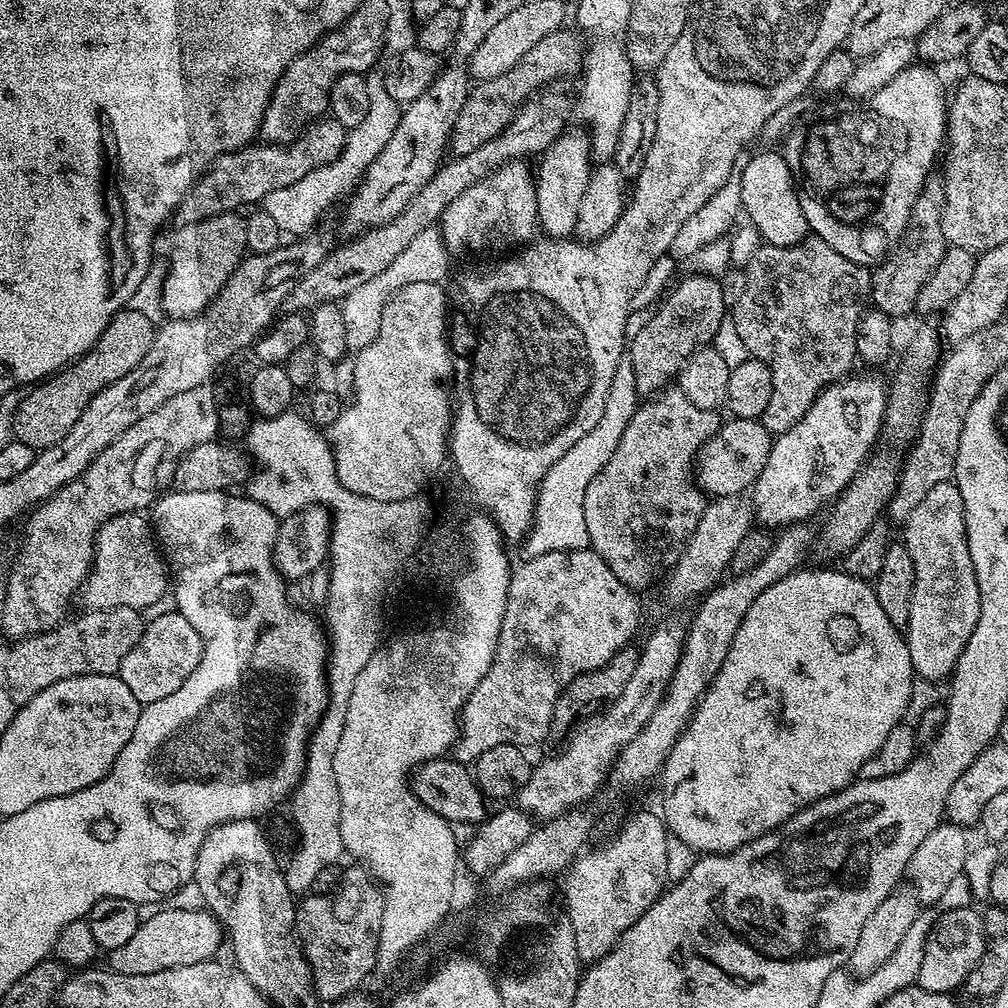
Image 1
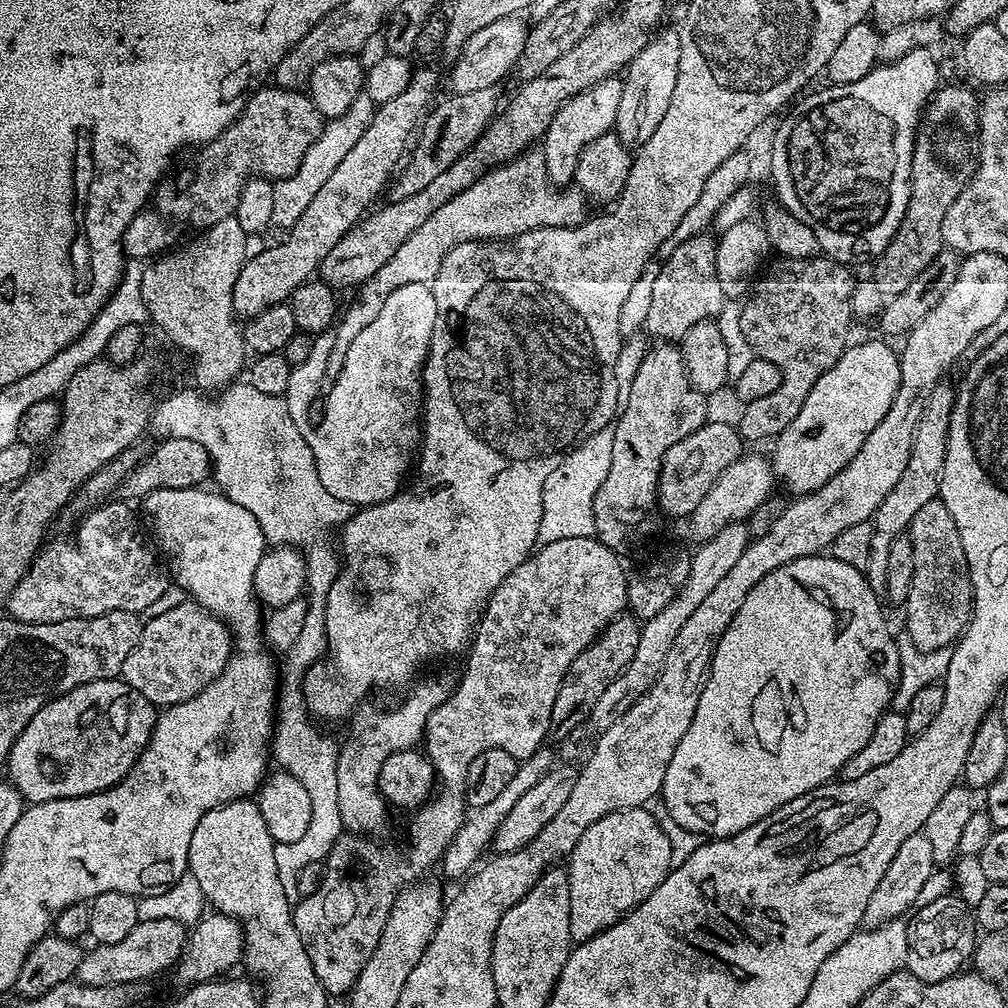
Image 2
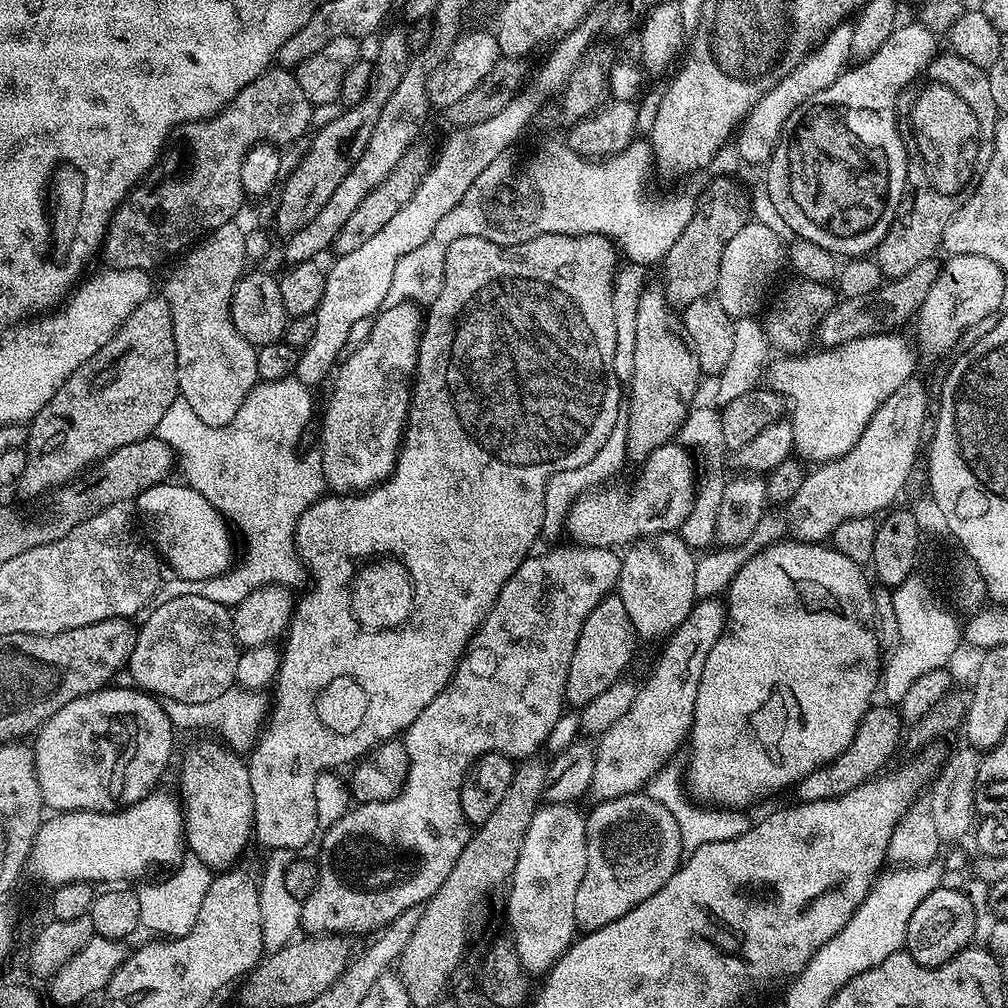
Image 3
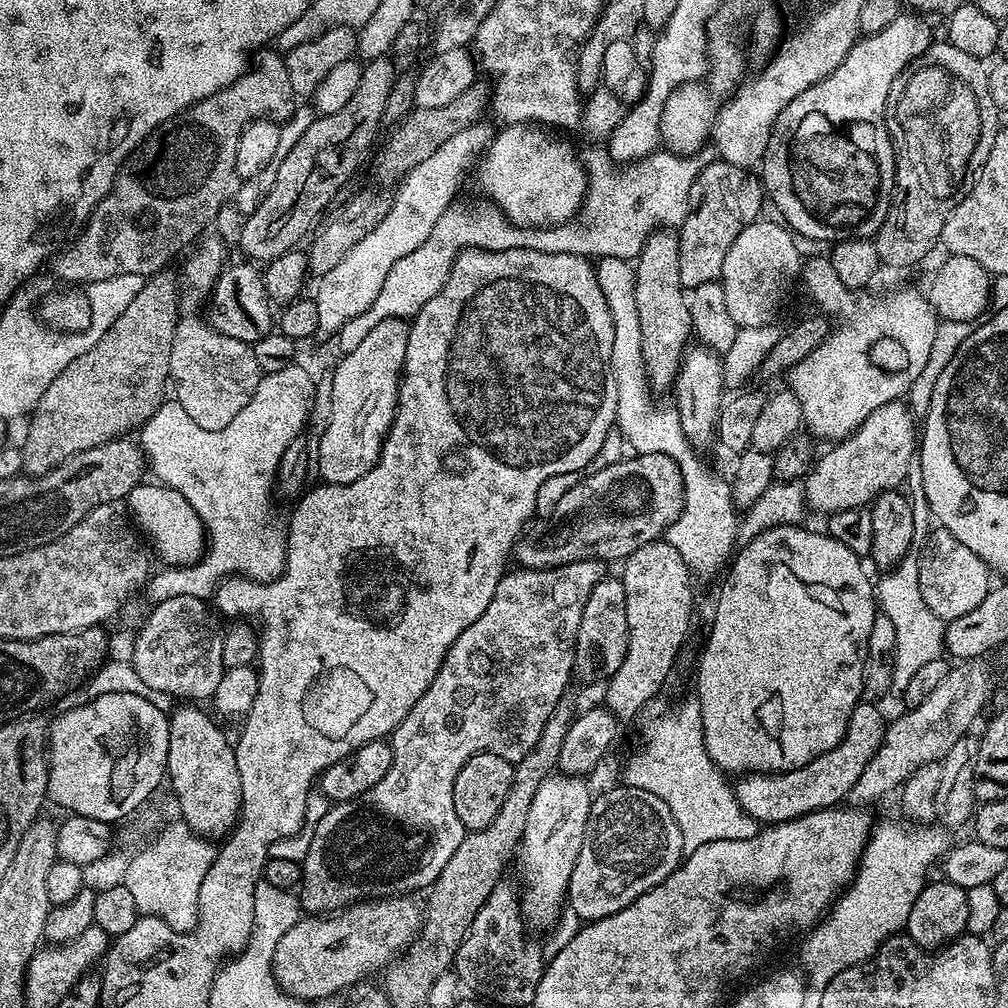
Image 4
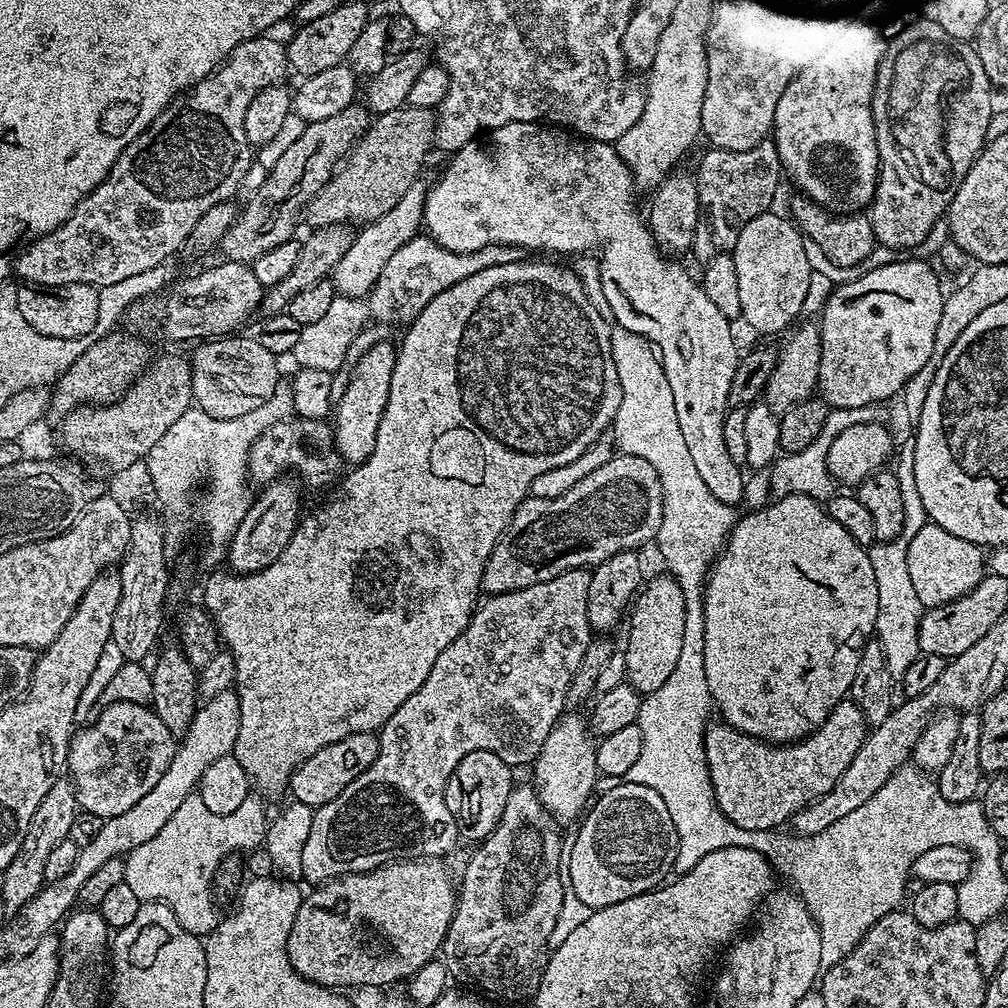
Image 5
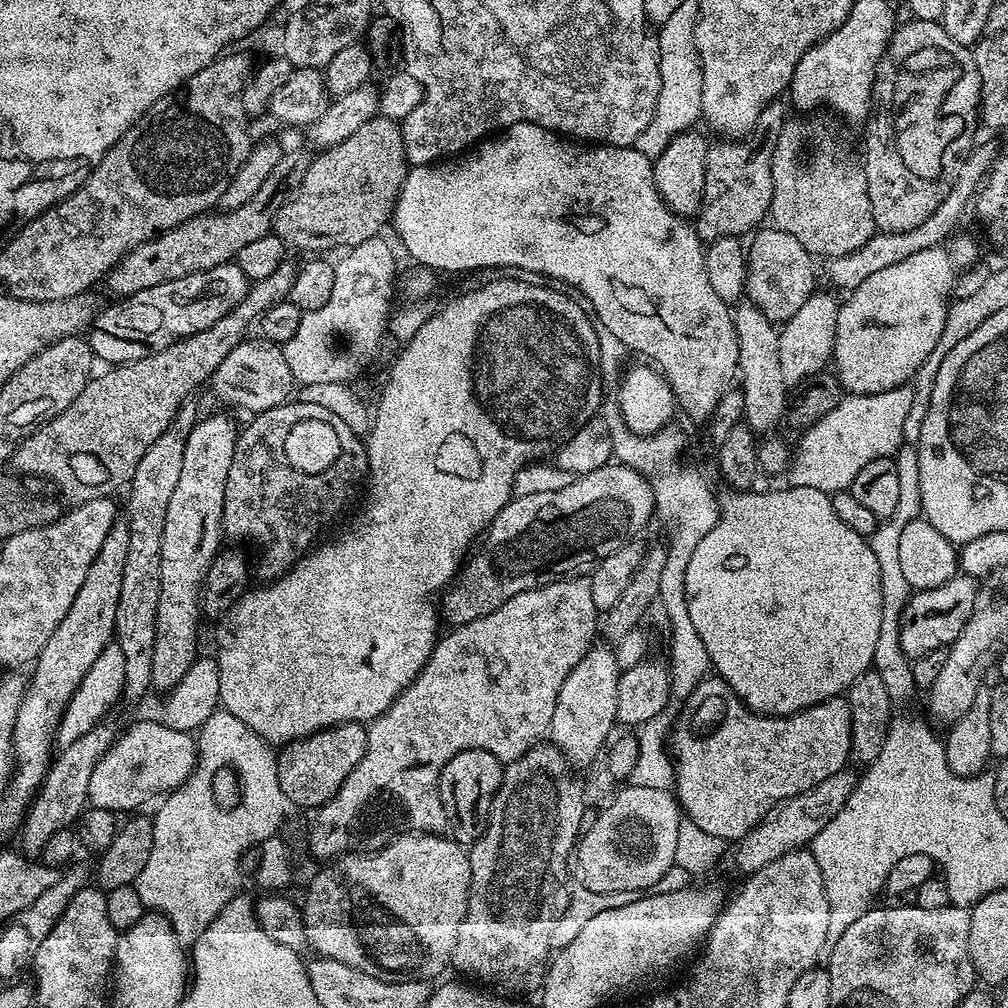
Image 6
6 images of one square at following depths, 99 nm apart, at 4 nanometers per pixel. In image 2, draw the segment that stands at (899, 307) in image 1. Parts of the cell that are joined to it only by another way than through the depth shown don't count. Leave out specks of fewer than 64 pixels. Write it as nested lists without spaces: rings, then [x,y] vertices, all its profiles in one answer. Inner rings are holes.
[[[934,120],[926,128],[916,129],[916,141],[914,142],[914,154],[912,155],[912,185],[910,186],[910,198],[906,206],[906,214],[886,250],[874,261],[874,279],[878,282],[878,290],[882,290],[885,297],[891,298],[902,294],[939,252],[945,251],[946,245],[942,238],[942,218],[950,206],[954,206],[954,198],[962,194],[962,190],[970,182],[970,178],[976,173],[976,161],[968,160],[968,136],[972,130],[942,130],[938,122]]]

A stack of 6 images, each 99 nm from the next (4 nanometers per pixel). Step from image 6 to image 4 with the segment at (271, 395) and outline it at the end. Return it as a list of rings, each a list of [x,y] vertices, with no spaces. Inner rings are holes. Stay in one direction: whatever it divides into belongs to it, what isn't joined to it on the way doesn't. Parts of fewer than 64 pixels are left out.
[[[185,313],[175,328],[170,358],[175,399],[202,430],[222,430],[249,402],[262,375],[251,345],[215,331],[200,315]]]

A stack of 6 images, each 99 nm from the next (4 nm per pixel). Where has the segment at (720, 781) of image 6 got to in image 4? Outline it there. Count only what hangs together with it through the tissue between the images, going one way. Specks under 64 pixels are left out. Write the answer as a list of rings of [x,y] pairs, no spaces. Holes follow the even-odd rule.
[[[861,702],[850,714],[844,737],[832,750],[826,750],[806,766],[789,772],[749,772],[735,781],[736,803],[754,818],[757,825],[781,824],[796,816],[805,816],[823,808],[835,808],[849,795],[866,770],[866,762],[874,758],[878,746],[882,746],[886,719],[872,702]]]

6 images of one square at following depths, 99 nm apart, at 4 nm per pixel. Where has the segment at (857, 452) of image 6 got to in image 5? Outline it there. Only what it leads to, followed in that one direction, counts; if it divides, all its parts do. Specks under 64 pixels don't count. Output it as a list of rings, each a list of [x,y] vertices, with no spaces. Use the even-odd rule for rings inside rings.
[[[870,406],[866,408],[832,408],[824,423],[822,434],[814,442],[810,442],[810,446],[806,446],[806,450],[789,452],[772,461],[770,471],[767,473],[767,475],[769,474],[768,484],[772,487],[773,492],[771,495],[776,498],[809,496],[815,500],[827,502],[834,495],[834,481],[828,469],[828,451],[831,443],[844,430],[855,424],[873,423],[874,412],[875,409]]]

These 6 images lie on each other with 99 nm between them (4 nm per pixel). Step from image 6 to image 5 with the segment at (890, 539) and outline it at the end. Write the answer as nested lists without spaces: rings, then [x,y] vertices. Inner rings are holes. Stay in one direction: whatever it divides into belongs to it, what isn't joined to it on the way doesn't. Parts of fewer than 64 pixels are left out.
[[[908,434],[901,446],[899,443],[896,459],[897,466],[894,466],[896,477],[902,491],[902,502],[906,511],[906,522],[904,523],[902,534],[898,538],[890,541],[879,541],[868,548],[868,557],[874,571],[874,580],[878,582],[878,618],[876,619],[875,639],[880,641],[882,650],[886,654],[886,662],[890,666],[890,674],[894,678],[903,678],[909,666],[915,662],[917,656],[921,655],[920,643],[918,642],[918,630],[920,629],[920,618],[922,609],[918,602],[918,594],[914,590],[914,585],[910,574],[907,573],[906,552],[909,550],[910,540],[921,530],[922,526],[928,523],[925,514],[925,507],[922,505],[922,498],[919,497],[918,486],[915,485],[914,477],[914,447],[917,446],[915,435]]]

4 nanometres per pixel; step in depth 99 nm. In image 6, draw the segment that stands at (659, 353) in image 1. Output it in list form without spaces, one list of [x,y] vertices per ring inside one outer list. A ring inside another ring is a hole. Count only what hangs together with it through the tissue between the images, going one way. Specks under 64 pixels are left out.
[[[773,102],[762,110],[755,126],[757,133],[764,132],[764,144],[720,142],[724,144],[713,143],[709,147],[706,154],[706,186],[700,210],[694,217],[696,234],[701,241],[711,242],[723,236],[743,237],[743,232],[751,233],[761,223],[759,220],[769,215],[773,190],[772,148],[780,137],[785,119],[783,106],[780,102]]]

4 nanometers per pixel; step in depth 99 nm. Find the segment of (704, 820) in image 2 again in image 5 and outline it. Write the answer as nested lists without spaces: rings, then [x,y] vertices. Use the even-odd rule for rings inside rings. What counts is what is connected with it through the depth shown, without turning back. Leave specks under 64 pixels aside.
[[[783,496],[771,502],[773,504],[758,509],[753,516],[741,515],[737,519],[732,533],[728,535],[727,544],[716,557],[716,562],[708,574],[704,589],[706,686],[710,686],[715,711],[718,710],[724,715],[721,716],[723,723],[770,744],[795,744],[815,729],[812,724],[812,676],[824,676],[824,656],[820,656],[820,664],[816,664],[816,672],[812,672],[812,644],[832,644],[832,648],[828,648],[832,656],[844,656],[844,644],[861,644],[863,648],[866,647],[876,631],[878,582],[874,580],[868,548],[854,542],[854,538],[850,538],[850,534],[846,534],[846,530],[838,526],[834,518],[830,518],[821,501],[809,496]]]

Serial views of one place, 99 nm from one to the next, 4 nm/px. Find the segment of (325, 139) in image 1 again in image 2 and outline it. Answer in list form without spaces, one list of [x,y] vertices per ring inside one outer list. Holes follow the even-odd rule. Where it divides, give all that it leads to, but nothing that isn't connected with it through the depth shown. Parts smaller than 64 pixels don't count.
[[[261,86],[251,93],[235,122],[226,130],[222,130],[222,134],[218,134],[218,138],[214,138],[209,144],[199,145],[195,149],[196,157],[181,172],[173,171],[157,184],[152,199],[140,209],[140,213],[130,222],[124,235],[124,251],[131,259],[151,261],[165,250],[179,245],[189,234],[208,229],[227,216],[235,216],[242,186],[248,180],[285,180],[287,176],[294,174],[294,170],[298,170],[298,166],[302,166],[306,150],[310,150],[310,146],[314,146],[314,142],[322,134],[326,123],[324,115],[318,110],[318,106],[314,106],[311,96],[303,91],[279,86],[268,87]]]

